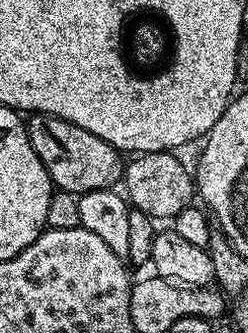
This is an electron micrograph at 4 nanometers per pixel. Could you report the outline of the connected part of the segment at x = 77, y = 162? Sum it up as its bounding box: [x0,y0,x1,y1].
[26,113,125,195]

